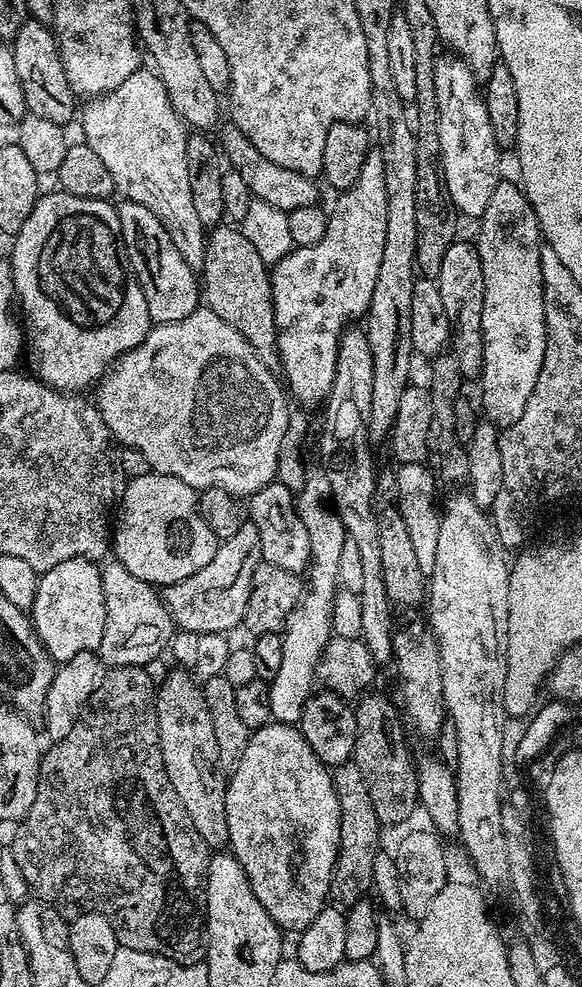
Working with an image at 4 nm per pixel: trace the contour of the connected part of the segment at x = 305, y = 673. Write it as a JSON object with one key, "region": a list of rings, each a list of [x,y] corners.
{"region":[[[309,478],[306,486],[295,497],[296,509],[306,526],[310,537],[310,562],[306,569],[306,587],[302,599],[292,612],[292,617],[284,626],[282,633],[282,667],[270,681],[270,710],[272,720],[277,724],[299,725],[302,706],[307,702],[317,683],[316,667],[324,654],[324,647],[334,635],[332,629],[332,607],[336,604],[338,593],[338,561],[346,533],[338,514],[329,499],[328,484],[324,478]]]}

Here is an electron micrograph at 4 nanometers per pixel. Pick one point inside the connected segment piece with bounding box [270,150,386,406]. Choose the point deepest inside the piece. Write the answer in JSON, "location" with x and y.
{"location":[316,289]}

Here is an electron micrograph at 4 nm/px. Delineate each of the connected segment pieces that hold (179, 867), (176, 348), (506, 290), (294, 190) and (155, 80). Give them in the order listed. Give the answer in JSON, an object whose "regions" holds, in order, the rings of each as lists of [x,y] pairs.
{"regions":[[[[135,664],[121,668],[109,667],[98,690],[88,699],[88,704],[74,722],[74,730],[66,734],[66,738],[55,741],[52,749],[45,751],[40,757],[40,777],[38,778],[38,794],[34,794],[34,806],[30,806],[30,814],[19,825],[16,837],[10,841],[12,857],[22,870],[22,878],[26,878],[28,891],[39,903],[48,905],[57,916],[71,918],[81,912],[97,912],[114,926],[114,934],[119,947],[130,950],[153,952],[176,960],[180,964],[194,964],[201,959],[206,948],[206,909],[204,906],[204,883],[208,881],[208,861],[210,849],[202,840],[186,814],[186,807],[175,793],[170,778],[167,777],[163,754],[159,746],[158,722],[156,721],[157,681],[152,681],[147,667]]],[[[197,306],[193,312],[186,314],[186,318],[182,318],[178,322],[153,326],[139,346],[127,352],[125,356],[121,356],[108,369],[103,379],[95,385],[95,392],[94,407],[102,414],[102,422],[106,422],[111,439],[113,441],[121,440],[119,443],[123,447],[133,448],[136,452],[140,452],[142,458],[146,458],[151,471],[178,478],[197,490],[221,488],[237,498],[250,497],[276,480],[276,467],[280,461],[282,438],[286,434],[290,407],[285,389],[282,387],[277,373],[269,370],[262,362],[262,358],[258,358],[258,354],[254,354],[250,342],[246,342],[246,338],[242,338],[242,334],[238,334],[238,330],[234,330],[234,326],[230,326],[230,322],[222,322],[222,318],[218,318],[218,314],[214,314],[207,306]]],[[[508,178],[501,179],[498,186],[494,186],[494,195],[491,196],[486,210],[478,218],[480,233],[474,237],[476,253],[480,255],[482,262],[482,278],[486,282],[486,298],[484,299],[484,309],[482,310],[482,338],[484,339],[484,365],[478,377],[480,383],[479,407],[482,409],[482,416],[487,423],[495,424],[497,429],[503,430],[514,426],[518,418],[526,410],[526,402],[530,402],[530,394],[534,394],[534,382],[538,382],[538,374],[542,370],[542,358],[546,354],[546,322],[544,321],[544,291],[542,290],[542,262],[540,261],[540,249],[542,247],[542,237],[540,234],[540,223],[534,214],[532,204],[528,200],[523,187],[519,183],[511,184]]],[[[231,122],[225,123],[219,132],[218,144],[222,149],[223,159],[227,163],[228,160],[232,163],[229,164],[231,171],[237,172],[242,177],[242,182],[246,182],[255,199],[269,203],[270,206],[277,207],[284,213],[290,213],[299,208],[311,208],[317,203],[317,181],[313,177],[302,176],[294,170],[286,170],[286,166],[278,166],[278,162],[270,162],[270,158],[258,154],[250,138],[246,138],[246,134],[242,134],[242,130],[238,130],[238,126],[234,126]]],[[[152,70],[130,74],[122,86],[105,92],[83,105],[83,143],[102,158],[110,170],[115,191],[123,199],[133,200],[150,210],[166,226],[170,242],[178,246],[178,254],[193,270],[204,267],[206,229],[194,214],[194,198],[190,198],[190,170],[186,170],[186,125],[174,110],[166,94],[166,86]]]]}

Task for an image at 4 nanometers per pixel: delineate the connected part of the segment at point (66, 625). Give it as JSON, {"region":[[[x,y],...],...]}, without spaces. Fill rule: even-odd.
{"region":[[[79,556],[70,558],[70,562],[61,562],[40,576],[30,619],[42,646],[46,646],[57,662],[99,649],[102,630],[106,630],[106,594],[102,590],[100,570],[97,561]]]}

